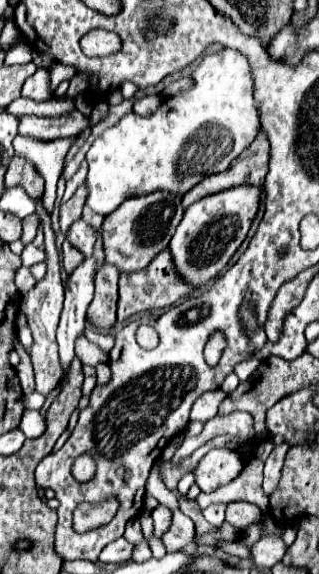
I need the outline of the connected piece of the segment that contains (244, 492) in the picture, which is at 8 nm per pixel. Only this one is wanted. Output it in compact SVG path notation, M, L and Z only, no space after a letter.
M253 459L247 463L247 467L239 473L237 479L233 479L233 483L219 487L215 493L201 493L197 497L197 503L201 509L205 509L211 503L229 503L229 501L249 501L255 503L259 509L267 511L269 499L261 489L261 481L263 481L263 461L261 459Z

